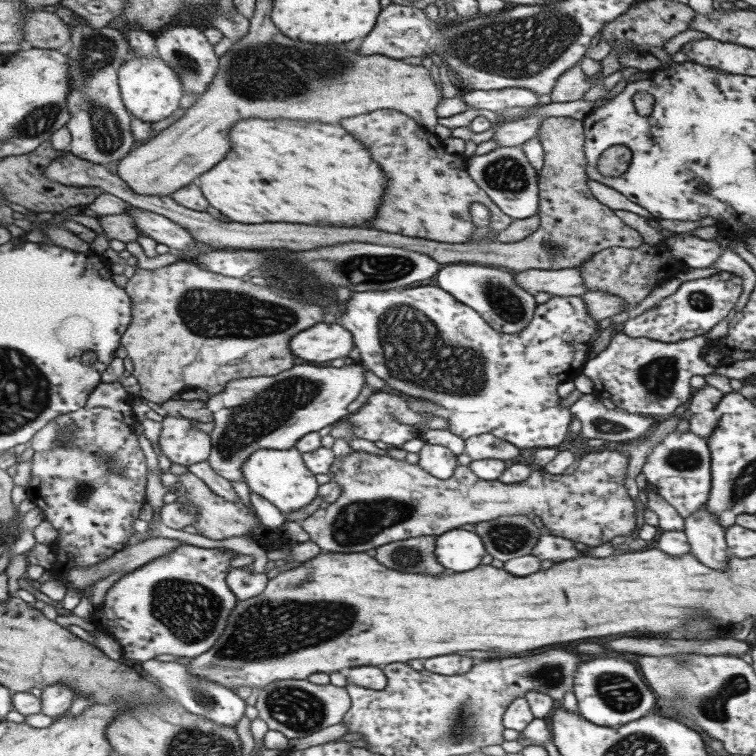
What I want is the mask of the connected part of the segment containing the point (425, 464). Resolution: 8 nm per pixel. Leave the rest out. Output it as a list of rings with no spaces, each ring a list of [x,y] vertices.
[[[425,444],[417,453],[420,455],[418,466],[442,480],[450,478],[458,465],[457,456],[446,446]]]

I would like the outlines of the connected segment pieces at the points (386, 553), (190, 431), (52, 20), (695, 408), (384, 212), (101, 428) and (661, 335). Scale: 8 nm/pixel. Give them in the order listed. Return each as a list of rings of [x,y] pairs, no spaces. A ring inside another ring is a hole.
[[[417,536],[410,540],[389,542],[376,549],[374,558],[392,570],[416,574],[440,574],[446,570],[434,558],[436,539],[435,536]]]
[[[167,416],[161,418],[161,423],[159,446],[170,462],[188,466],[210,456],[210,434],[193,428],[190,419]]]
[[[32,10],[23,22],[24,40],[28,40],[33,47],[64,50],[70,42],[70,27],[52,12]]]
[[[708,384],[705,388],[694,390],[687,404],[690,412],[693,412],[689,432],[706,440],[712,435],[722,417],[722,413],[715,407],[723,396],[719,389]]]
[[[378,109],[350,116],[340,124],[370,148],[372,158],[380,162],[388,178],[388,194],[382,202],[378,218],[372,222],[374,228],[441,243],[470,243],[474,236],[470,205],[474,202],[490,209],[490,230],[496,235],[513,221],[470,178],[468,159],[445,152],[443,140],[407,114]]]
[[[118,381],[98,384],[82,408],[68,414],[59,414],[28,443],[34,449],[28,500],[42,509],[44,518],[58,532],[58,537],[53,542],[57,562],[49,569],[58,580],[64,578],[70,568],[85,568],[104,562],[118,550],[126,548],[128,540],[135,533],[132,524],[138,520],[138,514],[147,501],[148,468],[135,433],[138,421],[133,411],[133,400],[134,397]],[[72,426],[77,432],[73,432],[60,444],[58,437],[61,436],[61,431]]]
[[[722,271],[707,278],[683,282],[672,295],[661,299],[649,310],[624,321],[622,332],[630,338],[660,340],[666,344],[688,340],[708,333],[724,320],[743,292],[743,278],[732,272]]]

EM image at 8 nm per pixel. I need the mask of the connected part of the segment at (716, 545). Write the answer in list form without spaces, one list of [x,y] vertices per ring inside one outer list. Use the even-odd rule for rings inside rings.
[[[706,506],[698,508],[685,519],[683,528],[690,544],[690,554],[694,554],[702,564],[714,570],[728,568],[728,545],[725,541],[725,528],[720,520],[708,512]]]

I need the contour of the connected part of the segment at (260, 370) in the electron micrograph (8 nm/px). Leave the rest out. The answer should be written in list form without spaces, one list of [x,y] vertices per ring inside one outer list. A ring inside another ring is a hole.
[[[182,258],[175,263],[155,270],[136,267],[134,275],[128,279],[125,290],[132,300],[132,322],[121,336],[121,345],[127,350],[127,357],[130,358],[130,362],[134,365],[132,376],[140,383],[139,398],[142,400],[146,399],[157,405],[162,405],[164,402],[172,399],[175,394],[181,394],[188,390],[200,389],[212,396],[223,392],[231,380],[258,376],[277,376],[286,370],[290,370],[290,368],[298,364],[297,359],[292,355],[290,346],[288,346],[290,338],[294,334],[298,334],[298,332],[302,332],[302,330],[306,330],[306,328],[322,322],[324,315],[329,312],[328,307],[314,305],[314,303],[312,304],[304,298],[299,298],[297,295],[290,296],[290,292],[286,292],[286,290],[279,290],[268,285],[259,286],[253,284],[251,281],[244,281],[239,278],[222,276],[215,272],[210,272],[198,266],[190,258]]]

